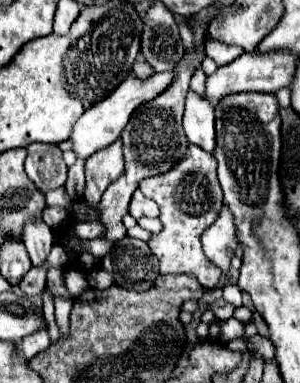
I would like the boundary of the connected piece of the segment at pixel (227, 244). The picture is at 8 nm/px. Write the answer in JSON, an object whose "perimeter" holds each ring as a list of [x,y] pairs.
{"perimeter":[[[223,206],[219,218],[203,232],[201,244],[203,244],[203,254],[223,272],[229,272],[229,262],[239,244],[235,240],[233,216],[229,214],[227,206]]]}

